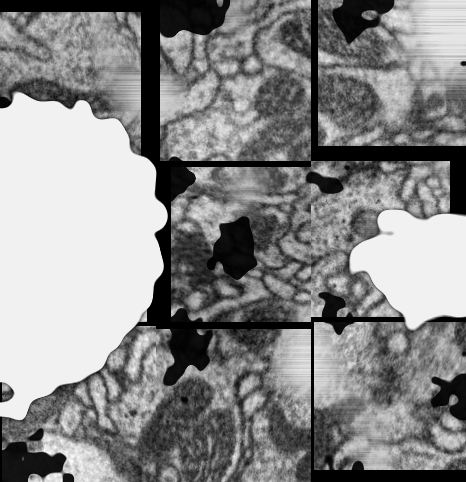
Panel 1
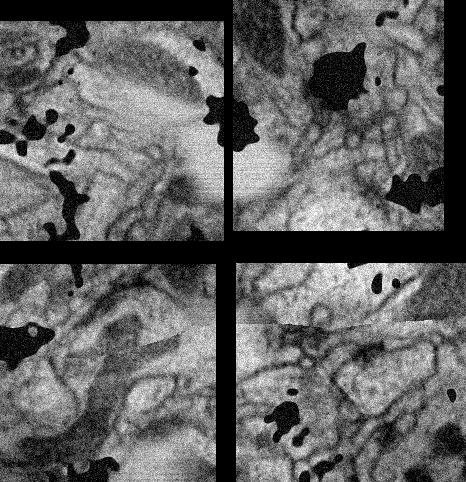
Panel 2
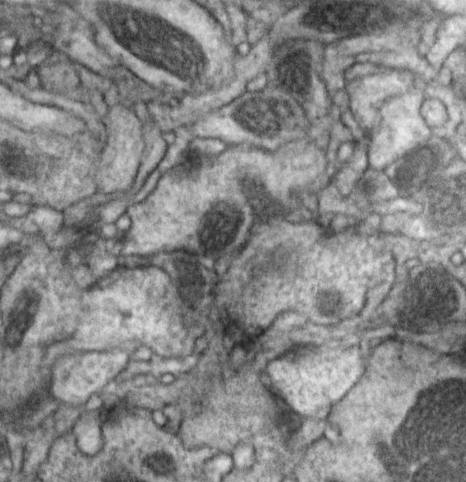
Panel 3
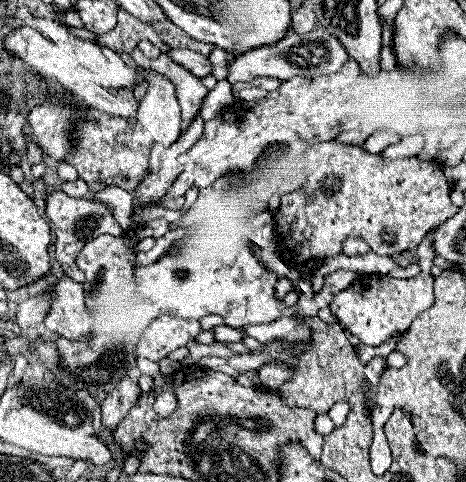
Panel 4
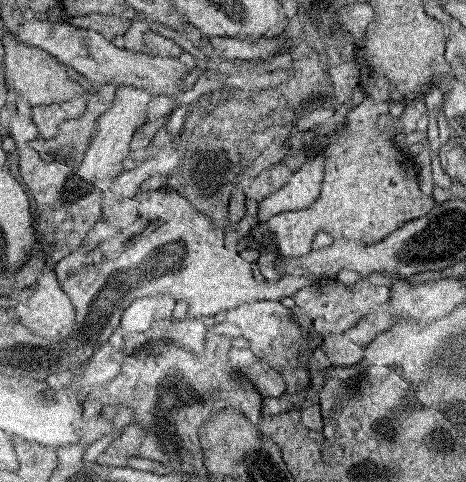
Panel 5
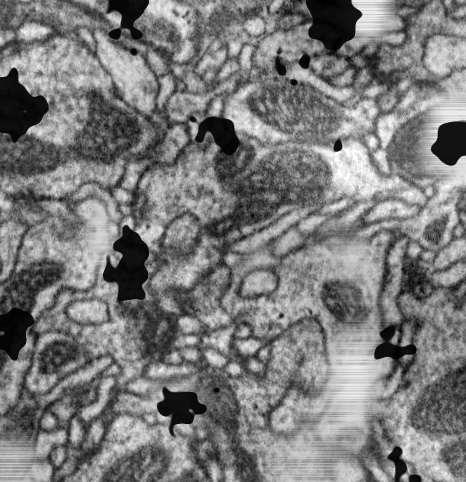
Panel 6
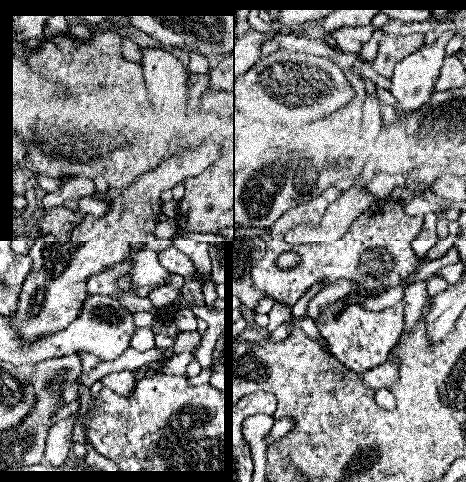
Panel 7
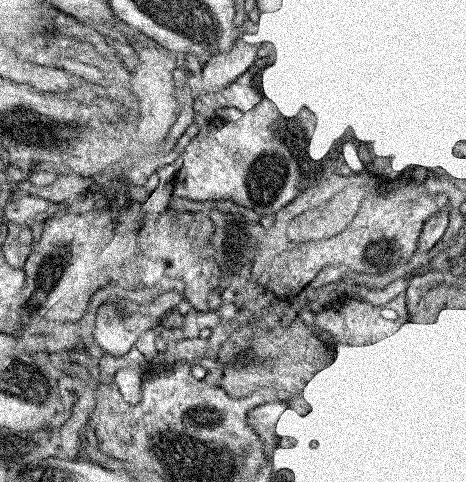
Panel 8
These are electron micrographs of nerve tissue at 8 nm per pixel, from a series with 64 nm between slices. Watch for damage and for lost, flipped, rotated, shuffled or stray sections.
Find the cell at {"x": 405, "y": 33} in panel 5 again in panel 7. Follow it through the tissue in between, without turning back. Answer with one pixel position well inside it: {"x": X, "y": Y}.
{"x": 391, "y": 49}

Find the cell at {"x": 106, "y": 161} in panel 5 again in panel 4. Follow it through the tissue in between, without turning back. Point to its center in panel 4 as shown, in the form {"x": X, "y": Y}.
{"x": 158, "y": 125}

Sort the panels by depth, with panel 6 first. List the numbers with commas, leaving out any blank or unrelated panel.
6, 1, 7, 8, 3, 4, 2, 5

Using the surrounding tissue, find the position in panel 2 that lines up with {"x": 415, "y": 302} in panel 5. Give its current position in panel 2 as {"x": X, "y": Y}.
{"x": 462, "y": 362}

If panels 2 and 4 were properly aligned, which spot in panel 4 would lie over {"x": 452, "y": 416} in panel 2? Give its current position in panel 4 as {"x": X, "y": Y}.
{"x": 445, "y": 349}

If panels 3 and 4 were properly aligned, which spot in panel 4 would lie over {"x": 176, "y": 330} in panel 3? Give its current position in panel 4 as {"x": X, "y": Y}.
{"x": 253, "y": 294}

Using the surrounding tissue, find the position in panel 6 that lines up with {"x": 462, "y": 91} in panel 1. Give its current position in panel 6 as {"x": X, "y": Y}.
{"x": 404, "y": 155}

